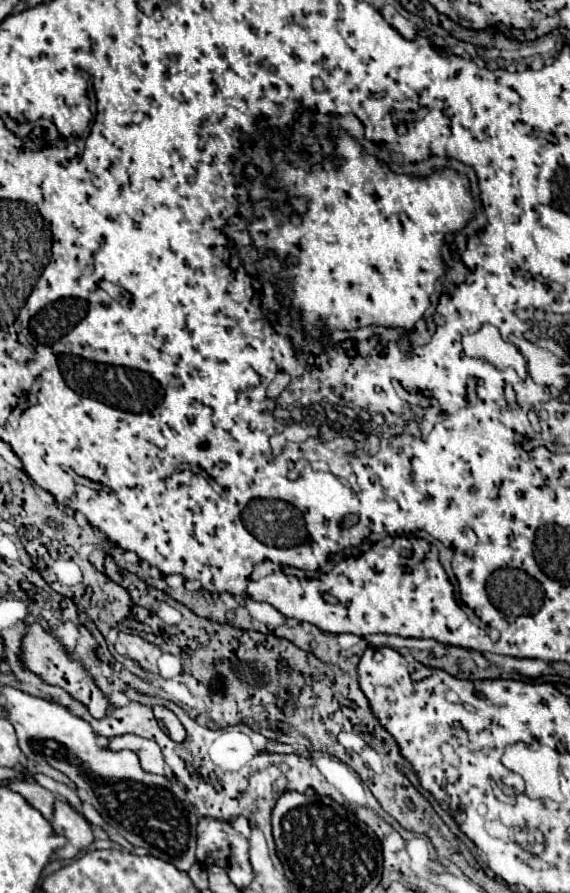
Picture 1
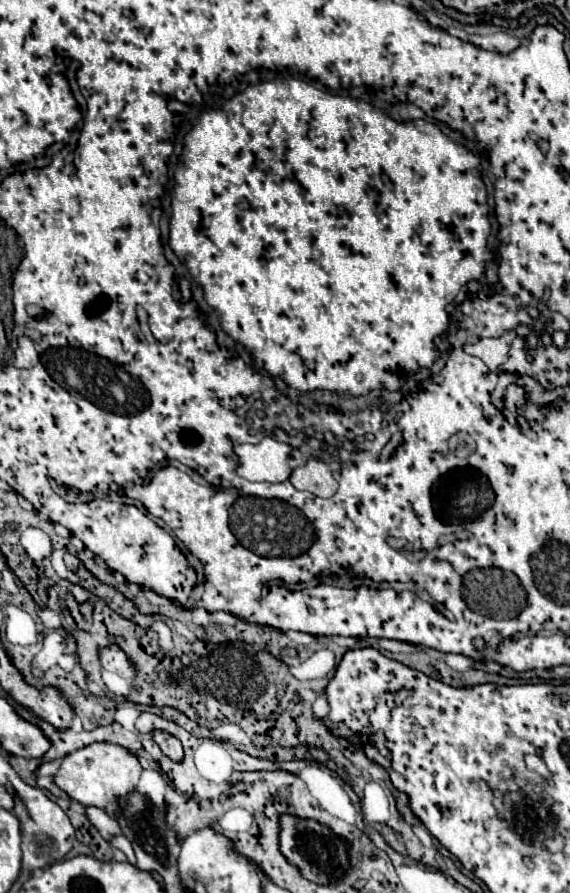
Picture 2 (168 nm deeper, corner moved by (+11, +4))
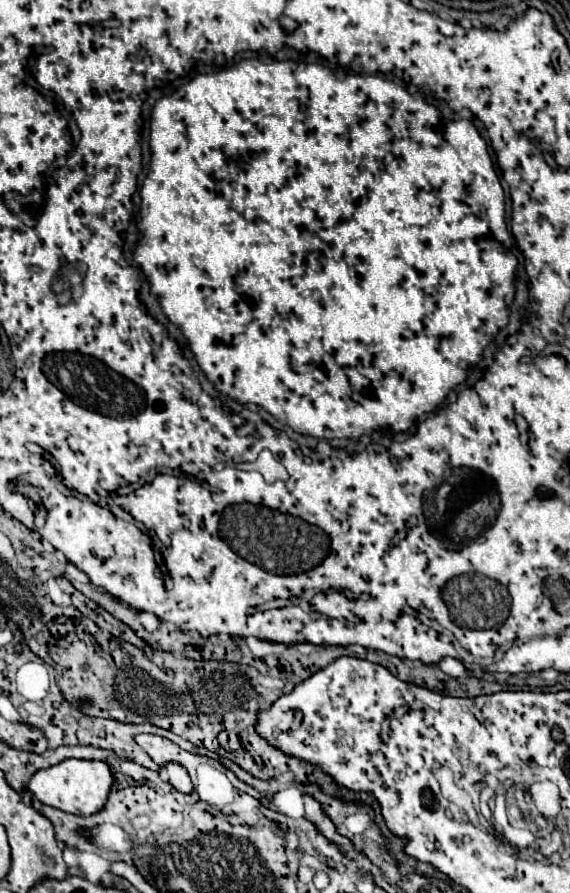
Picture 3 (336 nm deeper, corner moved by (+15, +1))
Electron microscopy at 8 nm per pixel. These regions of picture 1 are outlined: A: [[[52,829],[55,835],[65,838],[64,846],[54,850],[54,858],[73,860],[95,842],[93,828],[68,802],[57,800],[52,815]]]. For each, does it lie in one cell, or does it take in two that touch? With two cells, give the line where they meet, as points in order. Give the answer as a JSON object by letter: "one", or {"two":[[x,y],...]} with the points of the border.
{"A":"one"}

